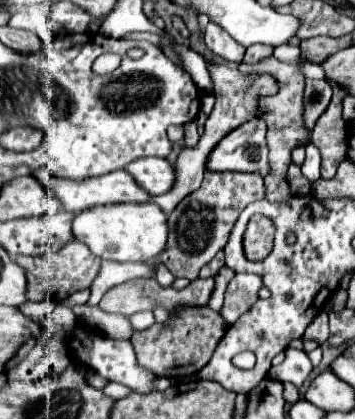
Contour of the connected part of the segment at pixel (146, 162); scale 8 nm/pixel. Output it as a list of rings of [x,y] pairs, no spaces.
[[[140,157],[124,169],[134,177],[134,181],[152,197],[162,195],[174,183],[174,169],[166,159],[158,157]]]

